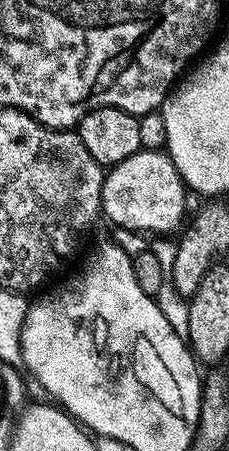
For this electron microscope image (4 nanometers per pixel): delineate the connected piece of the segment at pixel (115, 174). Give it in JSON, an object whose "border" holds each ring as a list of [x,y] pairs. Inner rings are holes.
{"border":[[[144,149],[139,155],[130,156],[105,174],[102,215],[105,220],[108,218],[110,222],[117,223],[128,231],[175,232],[186,219],[184,194],[184,179],[178,173],[172,158],[163,150]]]}

